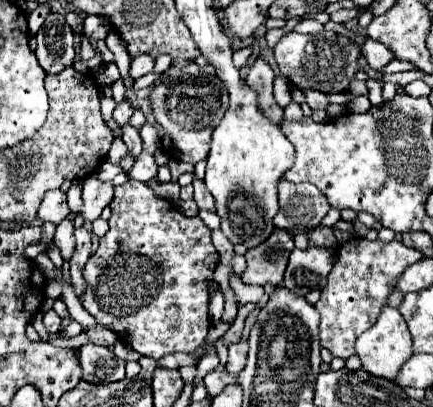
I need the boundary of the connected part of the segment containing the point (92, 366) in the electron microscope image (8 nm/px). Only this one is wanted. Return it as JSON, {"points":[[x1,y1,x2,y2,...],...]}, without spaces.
{"points":[[87,344,79,350,81,356,81,370,83,380,91,384,105,384,105,382,119,382,125,378,125,360,117,358,113,350,103,346]]}

